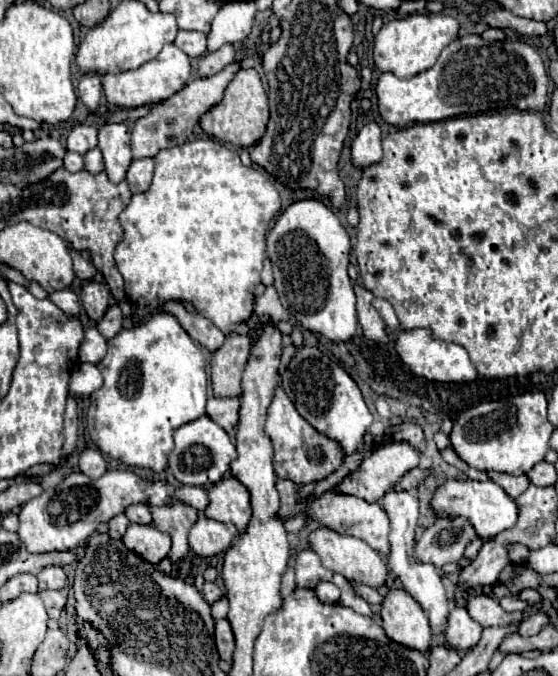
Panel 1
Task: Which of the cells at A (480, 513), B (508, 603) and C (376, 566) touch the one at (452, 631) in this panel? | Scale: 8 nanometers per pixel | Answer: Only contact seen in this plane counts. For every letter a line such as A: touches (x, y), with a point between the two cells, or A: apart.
A: apart
B: apart
C: apart

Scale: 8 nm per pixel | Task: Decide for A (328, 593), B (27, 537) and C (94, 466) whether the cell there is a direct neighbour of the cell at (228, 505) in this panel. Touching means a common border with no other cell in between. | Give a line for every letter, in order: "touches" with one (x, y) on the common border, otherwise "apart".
A: apart
B: touches (207, 500)
C: apart

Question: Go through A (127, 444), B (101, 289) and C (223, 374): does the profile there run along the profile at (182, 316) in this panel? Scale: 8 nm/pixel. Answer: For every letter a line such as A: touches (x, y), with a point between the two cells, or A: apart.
A: touches (183, 328)
B: apart
C: touches (219, 346)

